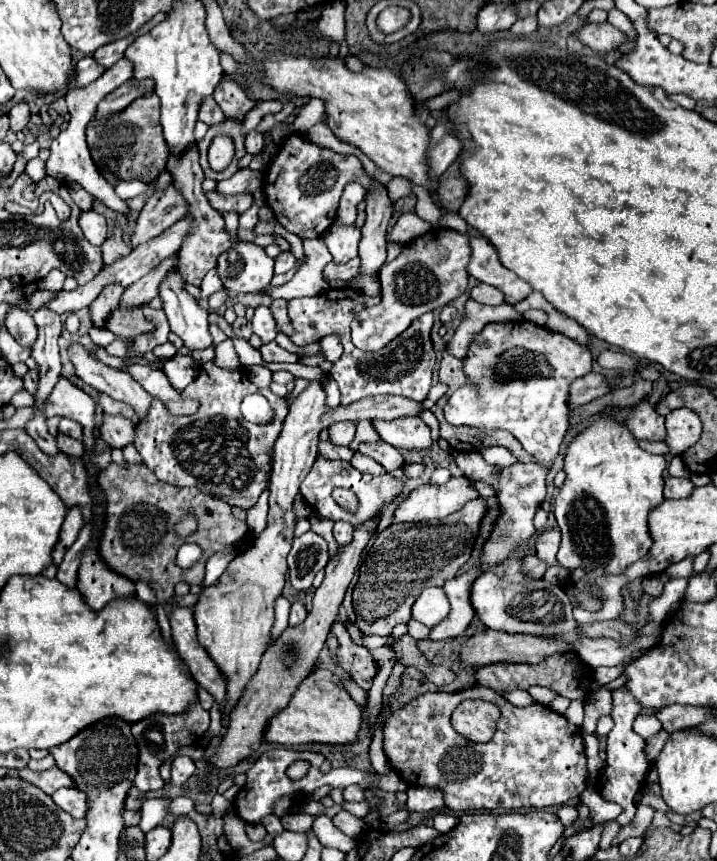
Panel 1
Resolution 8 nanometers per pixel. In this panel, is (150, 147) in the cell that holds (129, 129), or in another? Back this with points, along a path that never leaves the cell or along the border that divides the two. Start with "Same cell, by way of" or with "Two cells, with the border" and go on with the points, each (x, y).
Same cell, by way of (140, 136)

